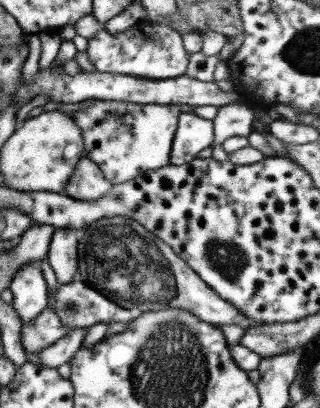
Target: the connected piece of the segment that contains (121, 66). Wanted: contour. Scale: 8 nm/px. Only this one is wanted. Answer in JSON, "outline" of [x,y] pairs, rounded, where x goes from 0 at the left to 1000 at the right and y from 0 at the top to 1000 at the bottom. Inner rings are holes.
{"outline":[[[328,54],[316,56],[325,66],[313,74],[291,93],[275,96],[275,113],[269,130],[281,154],[294,159],[300,174],[319,179],[356,179],[375,184],[409,184],[413,189],[434,189],[438,194],[481,194],[481,196],[516,196],[538,194],[550,186],[563,189],[584,176],[591,140],[597,137],[581,127],[569,108],[569,93],[531,61],[475,61],[466,54],[438,54],[419,59],[381,81],[363,86],[344,86],[328,74]]]}

